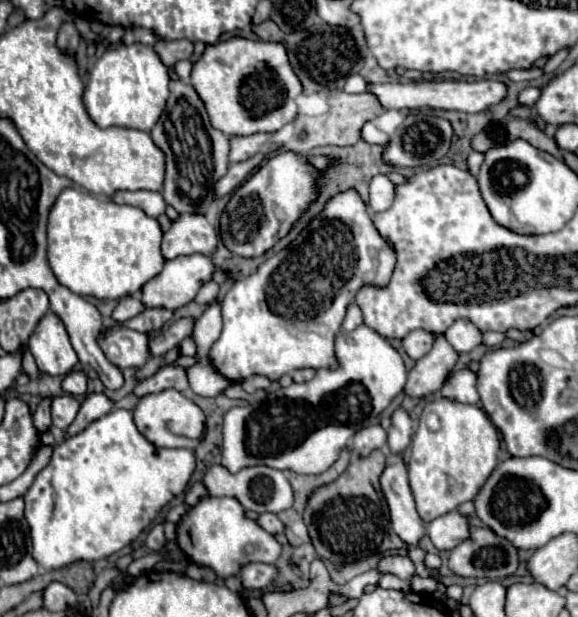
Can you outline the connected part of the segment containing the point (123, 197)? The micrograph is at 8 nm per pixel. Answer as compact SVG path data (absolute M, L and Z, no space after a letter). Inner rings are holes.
M121 191L113 197L115 203L125 203L125 205L135 205L141 207L149 217L159 217L165 213L167 203L163 201L161 193L155 191Z

